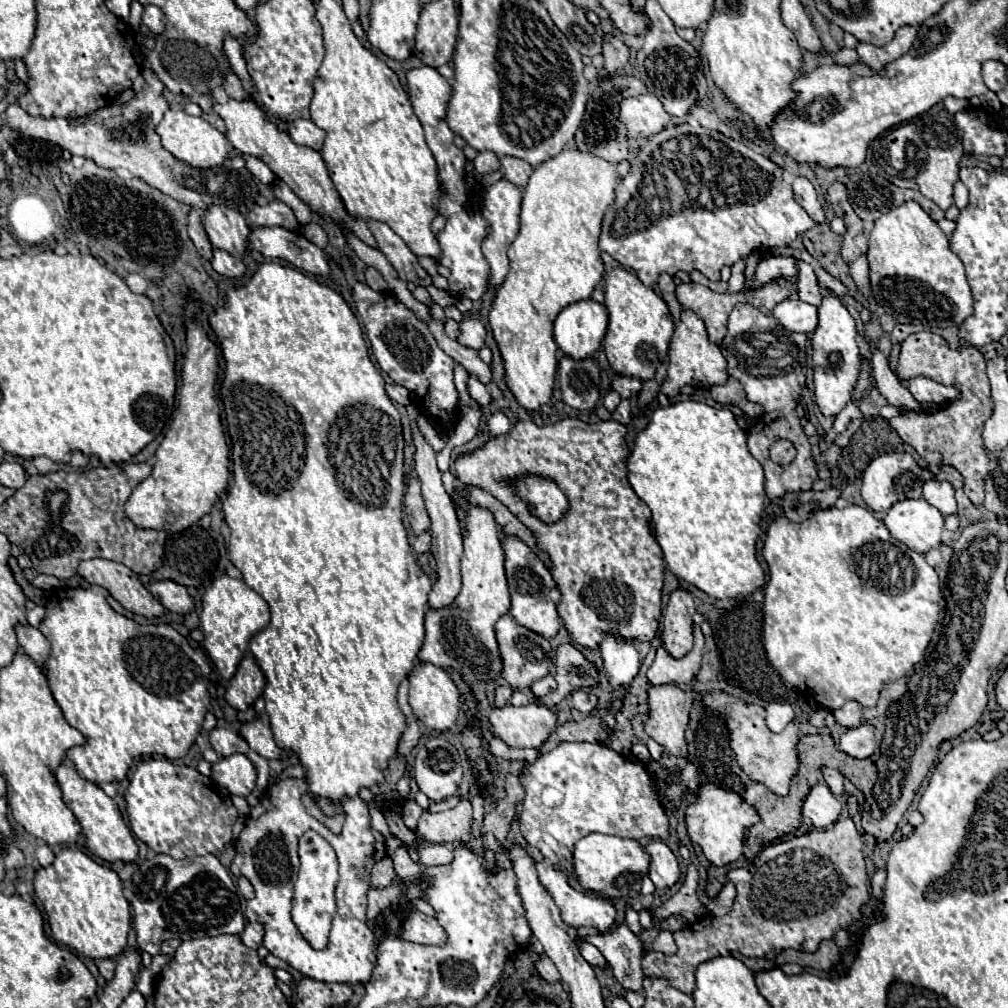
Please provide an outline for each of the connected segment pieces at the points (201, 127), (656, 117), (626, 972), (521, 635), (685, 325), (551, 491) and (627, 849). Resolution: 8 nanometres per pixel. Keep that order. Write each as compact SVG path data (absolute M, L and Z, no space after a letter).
M167 110L161 124L157 126L157 134L161 136L161 144L179 160L187 162L189 166L195 168L215 168L221 166L231 150L231 144L227 142L225 134L219 132L215 126L205 122L203 118L195 118L185 114L183 110Z
M653 94L623 98L619 102L619 120L627 128L627 138L649 138L669 126L671 116Z
M619 924L617 930L605 934L603 938L591 938L587 936L591 944L599 948L599 952L605 956L605 960L613 966L615 978L623 984L627 990L641 990L643 982L643 940L629 930L627 924Z
M505 614L497 620L495 634L497 634L497 644L499 644L499 656L503 662L503 678L515 690L525 690L535 680L539 680L551 672L551 644L543 636L517 624L511 614Z
M683 310L681 322L675 326L675 334L669 344L669 366L667 366L667 378L661 384L661 392L669 398L675 398L685 384L703 386L703 388L709 388L713 384L725 384L725 380L729 378L725 366L727 366L727 362L719 350L719 346L715 346L707 340L703 322L693 312Z
M529 476L519 482L519 496L533 508L533 514L543 522L555 522L567 510L567 500L555 482L539 476Z
M589 834L575 844L573 872L583 890L597 892L609 900L627 900L641 890L643 876L649 870L649 856L637 840L607 834Z

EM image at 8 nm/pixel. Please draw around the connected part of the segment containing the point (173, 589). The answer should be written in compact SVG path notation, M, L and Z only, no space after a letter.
M159 580L159 582L149 582L147 590L169 610L177 614L187 614L195 608L193 598L189 596L187 588L173 582L173 580Z

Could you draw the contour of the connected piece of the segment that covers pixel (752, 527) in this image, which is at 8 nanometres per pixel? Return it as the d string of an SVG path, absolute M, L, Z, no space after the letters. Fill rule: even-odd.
M685 400L685 402L677 402L673 406L665 406L665 408L657 408L653 412L651 422L647 424L647 428L643 428L637 438L635 438L635 446L627 458L627 480L633 486L635 494L651 508L653 512L653 524L655 524L655 538L663 550L663 558L665 564L669 566L669 570L677 576L683 578L685 582L697 586L699 590L703 590L707 596L711 598L735 598L739 594L751 594L759 588L763 588L765 584L765 574L761 564L757 562L755 556L755 542L759 536L759 522L761 522L761 512L763 512L763 504L765 504L765 492L763 492L763 468L761 464L749 454L747 450L747 440L745 440L745 432L737 426L735 416L731 410L717 410L711 408L703 402L693 402L693 400Z

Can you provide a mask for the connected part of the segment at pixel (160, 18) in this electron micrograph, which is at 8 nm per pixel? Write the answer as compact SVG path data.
M145 6L143 12L143 24L153 32L153 34L161 34L165 30L165 16L157 6Z

